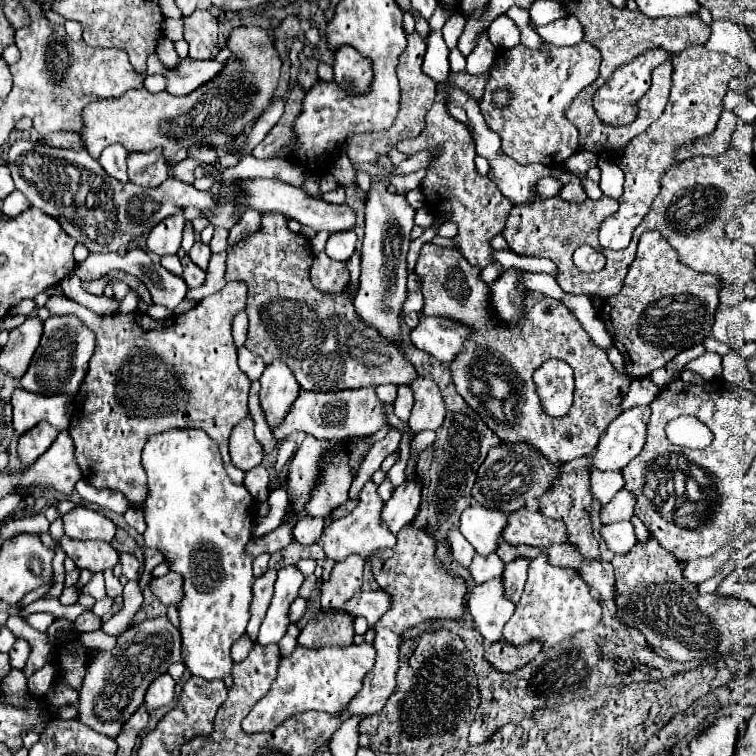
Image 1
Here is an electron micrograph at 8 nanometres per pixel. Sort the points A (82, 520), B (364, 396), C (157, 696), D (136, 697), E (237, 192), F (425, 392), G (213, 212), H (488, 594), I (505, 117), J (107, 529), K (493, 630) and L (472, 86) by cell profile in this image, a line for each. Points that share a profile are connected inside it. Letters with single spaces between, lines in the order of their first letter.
A J
B
C
D
E G
F
H K
I
L

